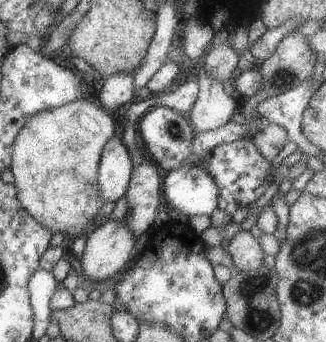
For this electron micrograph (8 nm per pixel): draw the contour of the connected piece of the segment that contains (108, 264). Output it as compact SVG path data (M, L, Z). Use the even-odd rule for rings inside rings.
M105 218L87 234L79 259L88 281L102 281L122 270L138 248L134 235L122 221Z

